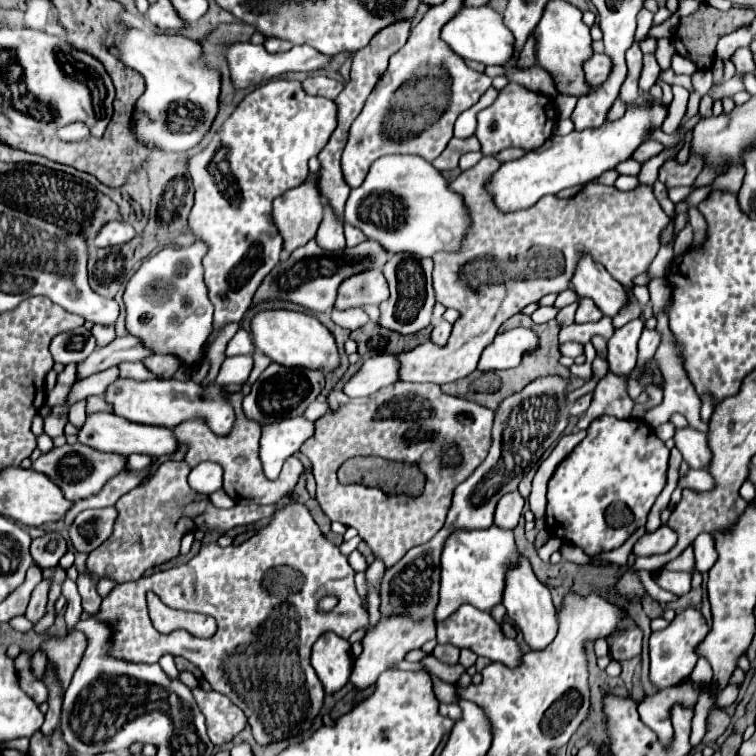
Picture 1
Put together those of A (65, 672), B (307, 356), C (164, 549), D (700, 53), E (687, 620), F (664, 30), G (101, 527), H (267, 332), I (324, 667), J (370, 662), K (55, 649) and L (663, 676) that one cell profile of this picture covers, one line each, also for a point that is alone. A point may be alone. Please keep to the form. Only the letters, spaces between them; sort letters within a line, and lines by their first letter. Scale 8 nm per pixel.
A K
B H
C
D
E L
F
G
I
J

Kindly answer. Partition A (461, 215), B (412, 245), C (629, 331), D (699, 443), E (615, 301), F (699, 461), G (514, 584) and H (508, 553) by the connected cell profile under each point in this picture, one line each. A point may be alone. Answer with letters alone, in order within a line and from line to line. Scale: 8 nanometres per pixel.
A B
C
D F
E
G
H

